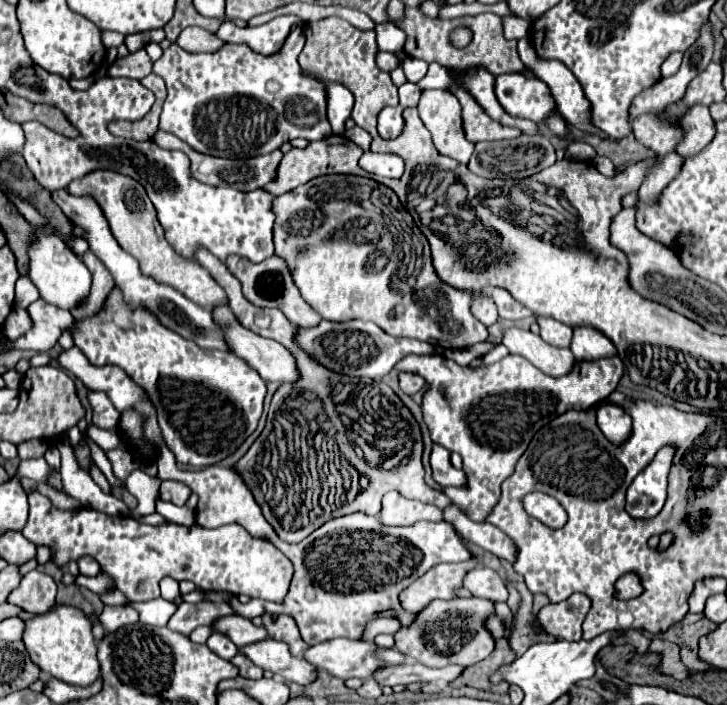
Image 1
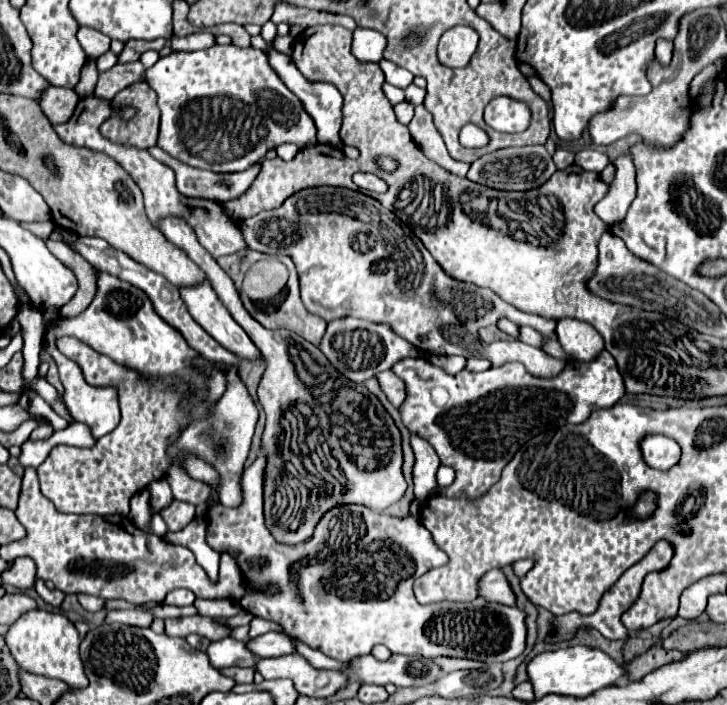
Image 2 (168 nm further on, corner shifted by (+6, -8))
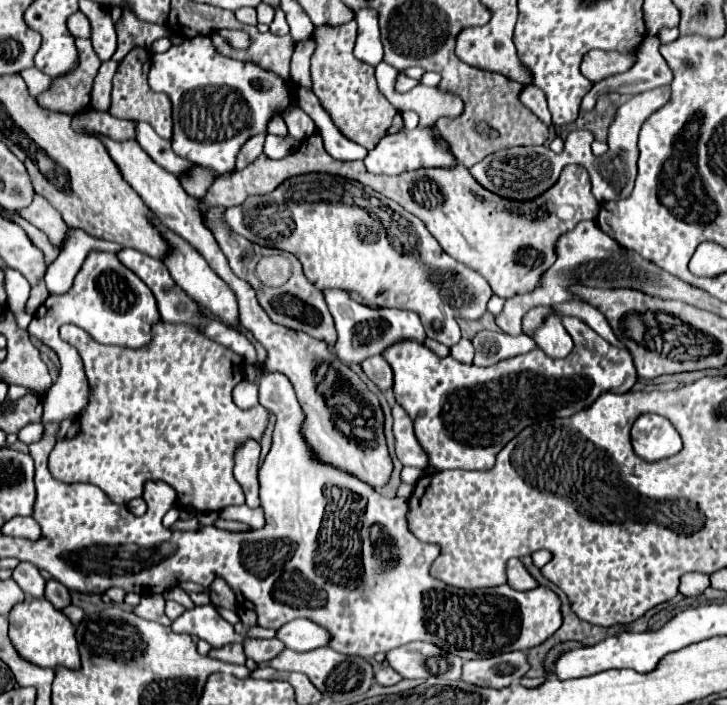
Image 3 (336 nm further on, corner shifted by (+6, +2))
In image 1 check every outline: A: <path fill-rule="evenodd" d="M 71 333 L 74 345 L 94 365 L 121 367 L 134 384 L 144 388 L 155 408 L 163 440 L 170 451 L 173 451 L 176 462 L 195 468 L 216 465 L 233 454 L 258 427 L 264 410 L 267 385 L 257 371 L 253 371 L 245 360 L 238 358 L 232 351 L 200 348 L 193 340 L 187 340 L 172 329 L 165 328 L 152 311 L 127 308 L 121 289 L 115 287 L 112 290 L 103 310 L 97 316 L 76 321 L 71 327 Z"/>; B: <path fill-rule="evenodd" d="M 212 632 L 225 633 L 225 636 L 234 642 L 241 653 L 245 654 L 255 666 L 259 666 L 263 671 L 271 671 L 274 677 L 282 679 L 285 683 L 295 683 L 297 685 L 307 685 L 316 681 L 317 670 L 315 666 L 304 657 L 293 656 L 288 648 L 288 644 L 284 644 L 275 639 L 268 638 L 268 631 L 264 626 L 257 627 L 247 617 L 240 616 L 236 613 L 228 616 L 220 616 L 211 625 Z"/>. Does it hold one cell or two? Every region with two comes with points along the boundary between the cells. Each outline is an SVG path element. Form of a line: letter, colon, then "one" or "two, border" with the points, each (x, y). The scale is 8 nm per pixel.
A: one
B: two, border (268, 638), (248, 643), (240, 649)

